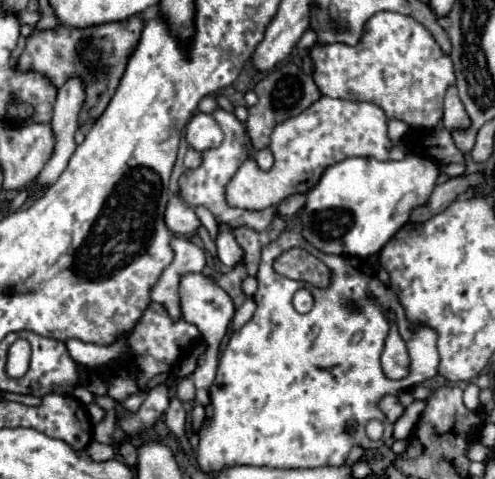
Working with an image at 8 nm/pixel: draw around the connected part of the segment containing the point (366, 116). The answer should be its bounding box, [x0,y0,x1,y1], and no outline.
[226,97,404,211]

